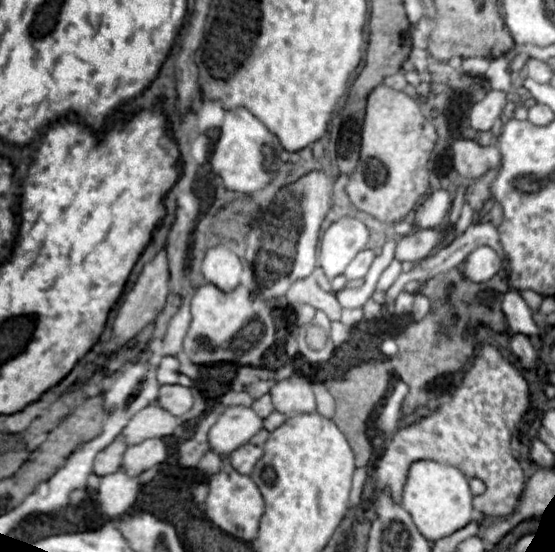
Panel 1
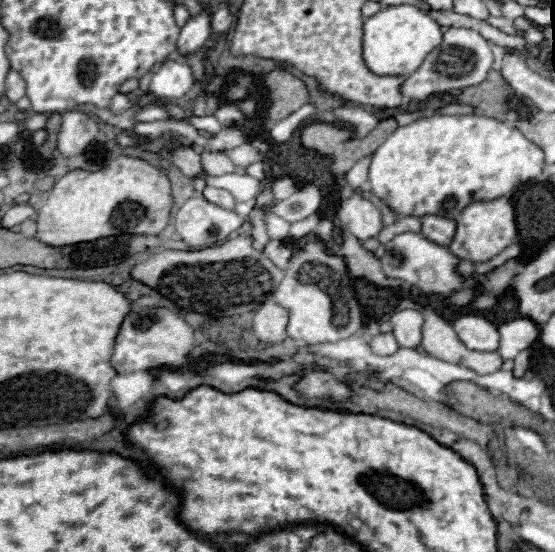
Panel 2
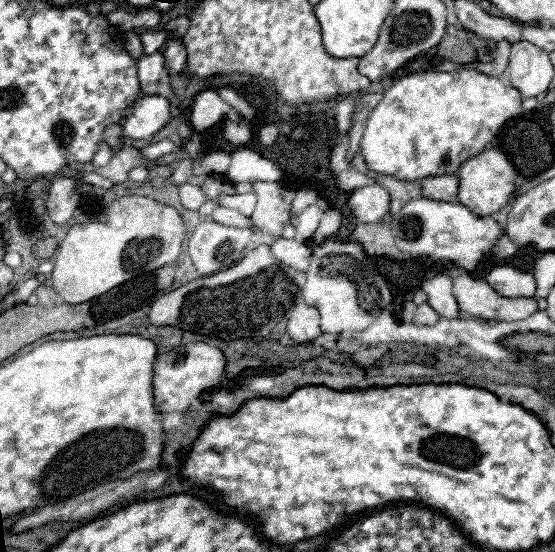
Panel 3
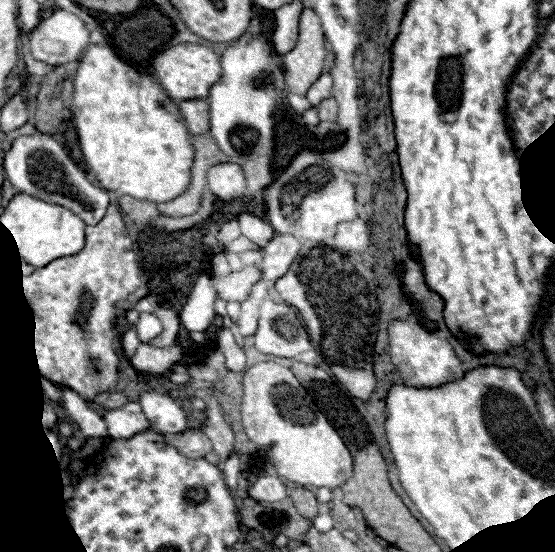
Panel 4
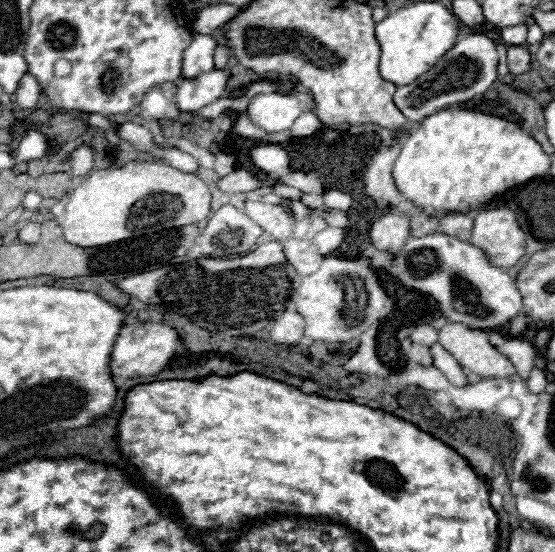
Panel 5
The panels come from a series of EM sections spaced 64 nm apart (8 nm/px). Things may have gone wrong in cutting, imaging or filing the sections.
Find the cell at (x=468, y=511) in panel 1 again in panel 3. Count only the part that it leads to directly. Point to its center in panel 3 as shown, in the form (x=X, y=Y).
(x=350, y=17)

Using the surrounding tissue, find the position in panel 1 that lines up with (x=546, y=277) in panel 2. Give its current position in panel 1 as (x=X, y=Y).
(x=167, y=542)

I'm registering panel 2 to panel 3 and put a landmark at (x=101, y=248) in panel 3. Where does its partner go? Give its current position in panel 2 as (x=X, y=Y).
(x=94, y=194)

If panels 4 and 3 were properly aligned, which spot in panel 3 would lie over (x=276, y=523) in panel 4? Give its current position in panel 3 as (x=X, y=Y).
(x=24, y=211)

